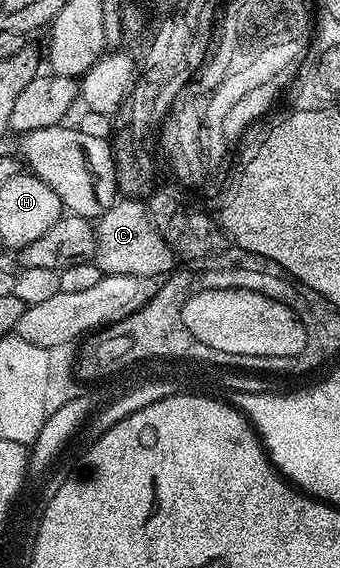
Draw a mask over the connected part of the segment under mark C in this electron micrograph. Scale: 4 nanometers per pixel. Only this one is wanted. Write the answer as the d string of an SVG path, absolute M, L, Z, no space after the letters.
M116 200L115 205L109 207L109 211L105 211L103 216L98 218L95 238L97 247L93 260L105 275L124 273L140 279L159 279L176 268L177 254L151 222L151 214L142 200Z

